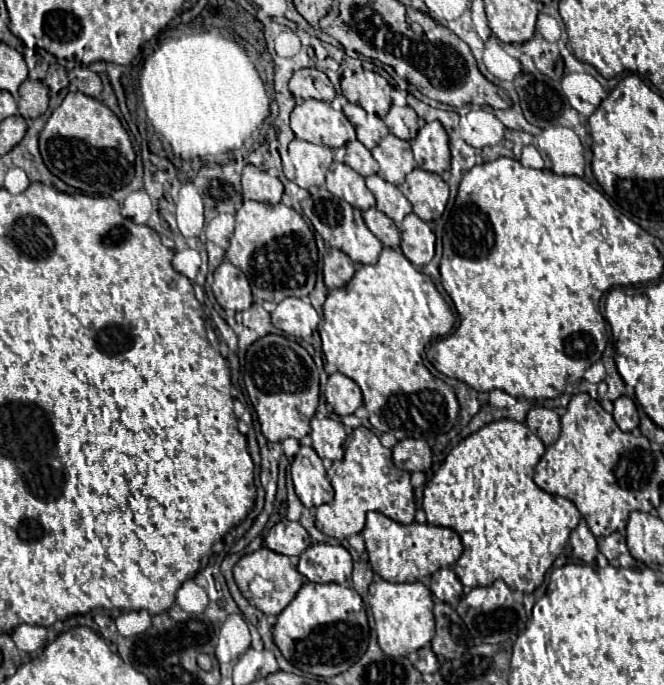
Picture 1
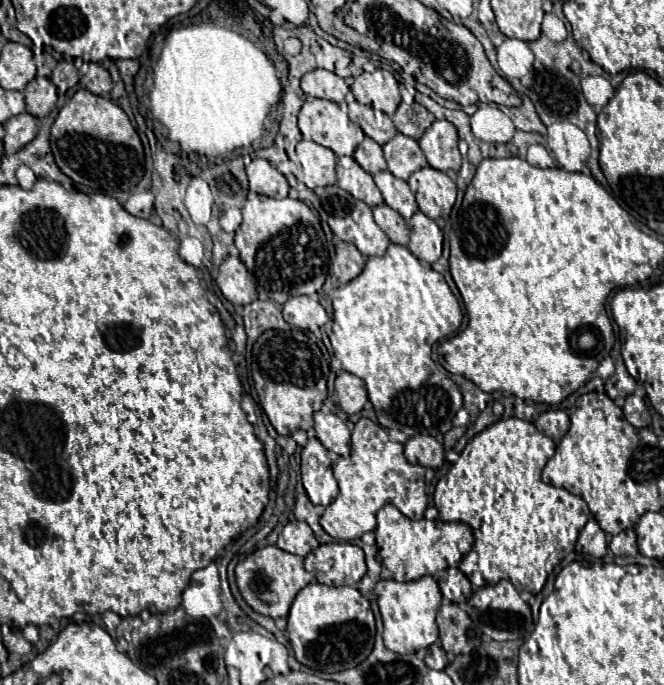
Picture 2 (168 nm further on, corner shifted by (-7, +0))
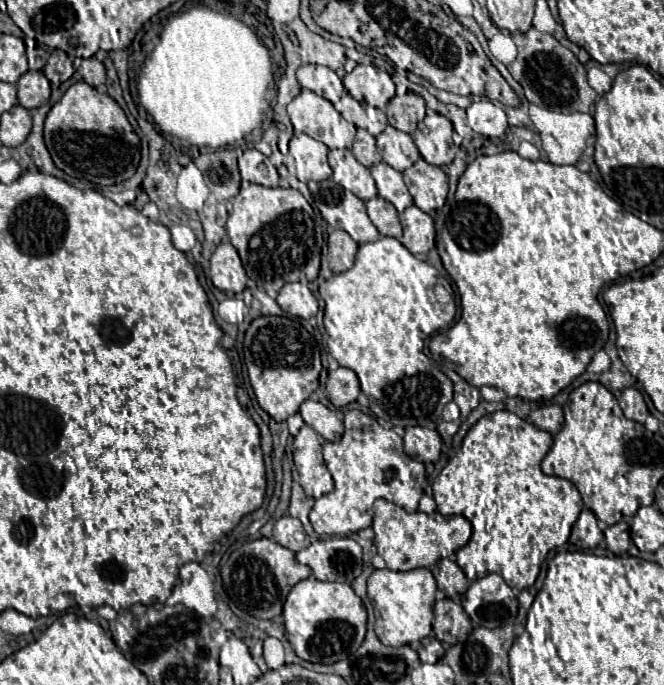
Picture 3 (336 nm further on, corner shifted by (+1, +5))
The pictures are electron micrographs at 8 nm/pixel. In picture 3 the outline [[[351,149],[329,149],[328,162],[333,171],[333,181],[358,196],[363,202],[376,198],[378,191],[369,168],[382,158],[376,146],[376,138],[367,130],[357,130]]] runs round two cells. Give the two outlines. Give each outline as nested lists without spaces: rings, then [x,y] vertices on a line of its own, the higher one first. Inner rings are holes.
[[[363,128],[357,131],[356,140],[353,143],[354,146],[351,146],[351,151],[354,158],[369,169],[374,164],[382,161],[376,146],[376,138]]]
[[[329,149],[327,158],[333,171],[334,182],[350,190],[363,202],[378,196],[370,170],[354,158],[351,149]]]

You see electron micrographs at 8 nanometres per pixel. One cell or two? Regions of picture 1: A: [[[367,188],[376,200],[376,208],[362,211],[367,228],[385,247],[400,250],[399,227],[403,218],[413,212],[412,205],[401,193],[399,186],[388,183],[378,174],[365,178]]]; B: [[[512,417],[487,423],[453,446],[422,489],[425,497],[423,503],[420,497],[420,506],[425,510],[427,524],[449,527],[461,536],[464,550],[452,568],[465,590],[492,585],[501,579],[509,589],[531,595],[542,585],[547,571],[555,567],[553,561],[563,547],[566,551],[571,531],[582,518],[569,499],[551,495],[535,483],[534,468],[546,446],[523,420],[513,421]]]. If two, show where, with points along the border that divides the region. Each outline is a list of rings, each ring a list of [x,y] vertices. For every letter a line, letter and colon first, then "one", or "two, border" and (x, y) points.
A: two, border (376, 208), (384, 212), (398, 225)
B: one

